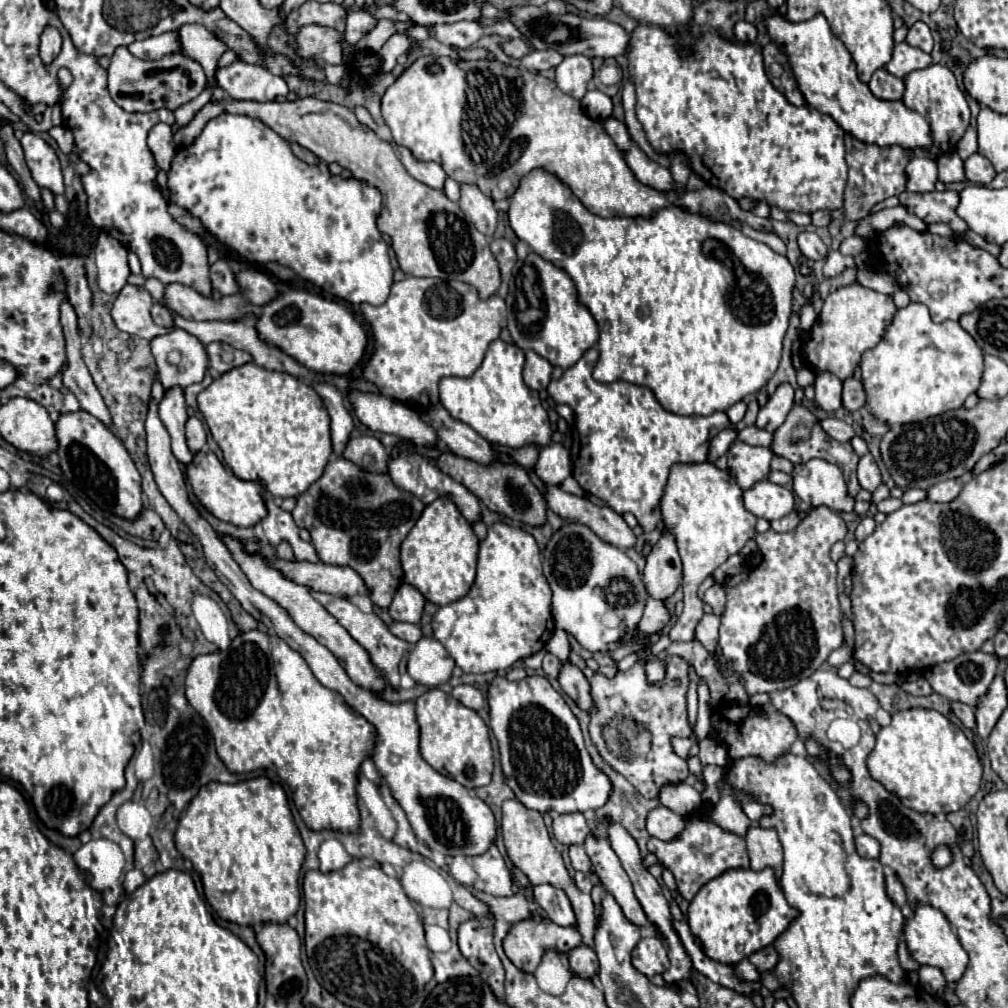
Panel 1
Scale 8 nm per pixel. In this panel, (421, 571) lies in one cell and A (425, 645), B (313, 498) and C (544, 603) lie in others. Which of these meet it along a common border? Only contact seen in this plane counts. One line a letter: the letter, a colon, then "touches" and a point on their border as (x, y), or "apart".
A: apart
B: touches (404, 539)
C: touches (472, 584)

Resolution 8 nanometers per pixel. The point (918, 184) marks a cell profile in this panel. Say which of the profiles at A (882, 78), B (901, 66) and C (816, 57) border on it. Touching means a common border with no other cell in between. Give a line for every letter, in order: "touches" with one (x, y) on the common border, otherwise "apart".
A: apart
B: apart
C: touches (919, 153)

